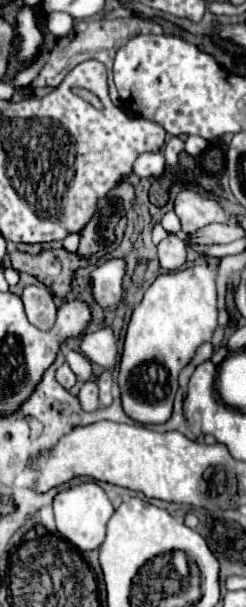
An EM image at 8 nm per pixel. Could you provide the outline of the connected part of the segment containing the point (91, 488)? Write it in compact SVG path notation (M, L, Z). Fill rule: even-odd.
M84 482L78 486L72 486L68 490L62 490L54 498L54 516L58 532L74 544L80 552L98 550L106 536L106 522L112 518L114 506L110 504L108 496L96 482Z

